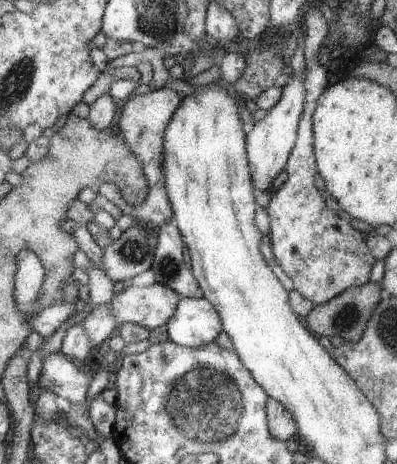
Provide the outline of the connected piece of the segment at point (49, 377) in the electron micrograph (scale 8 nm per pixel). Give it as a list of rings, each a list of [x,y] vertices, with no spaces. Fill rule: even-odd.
[[[61,350],[47,354],[42,363],[39,374],[41,391],[51,390],[55,396],[61,396],[71,404],[86,402],[87,390],[96,372],[94,366],[85,368],[85,366],[75,364],[75,361],[65,356]]]

